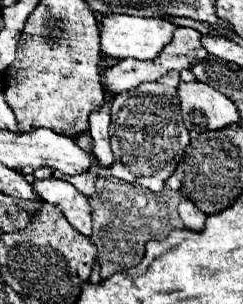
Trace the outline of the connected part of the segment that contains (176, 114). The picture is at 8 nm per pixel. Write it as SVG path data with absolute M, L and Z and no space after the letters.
M168 72L156 82L140 84L134 90L134 94L123 92L114 98L112 101L112 124L110 124L110 128L112 128L110 146L112 146L112 154L116 156L116 162L112 166L104 168L104 166L100 166L100 162L96 162L94 152L92 152L92 138L86 132L80 136L72 136L72 140L76 140L76 144L80 144L80 148L84 148L84 152L88 152L88 156L92 156L92 168L86 174L65 176L54 168L41 167L34 171L34 177L36 179L70 180L70 183L78 188L84 196L92 196L96 178L106 176L106 174L112 174L120 180L142 184L154 192L160 192L164 188L166 180L174 174L176 164L180 162L180 158L188 146L188 140L190 140L188 130L180 116L180 100L176 96L178 82L180 82L180 72Z

